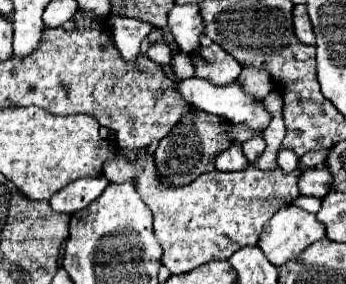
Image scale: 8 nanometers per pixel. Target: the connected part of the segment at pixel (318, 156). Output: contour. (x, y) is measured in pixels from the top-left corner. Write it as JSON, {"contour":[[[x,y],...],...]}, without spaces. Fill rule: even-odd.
{"contour":[[[315,150],[315,152],[309,152],[309,154],[303,154],[301,156],[301,164],[307,166],[307,168],[321,168],[325,164],[329,156],[329,150]]]}

